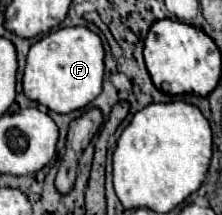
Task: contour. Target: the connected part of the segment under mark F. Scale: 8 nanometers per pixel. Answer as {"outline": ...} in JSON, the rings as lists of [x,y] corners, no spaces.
{"outline":[[[85,26],[59,28],[31,46],[23,72],[23,94],[53,112],[69,114],[101,94],[103,70],[103,44],[95,32]]]}

